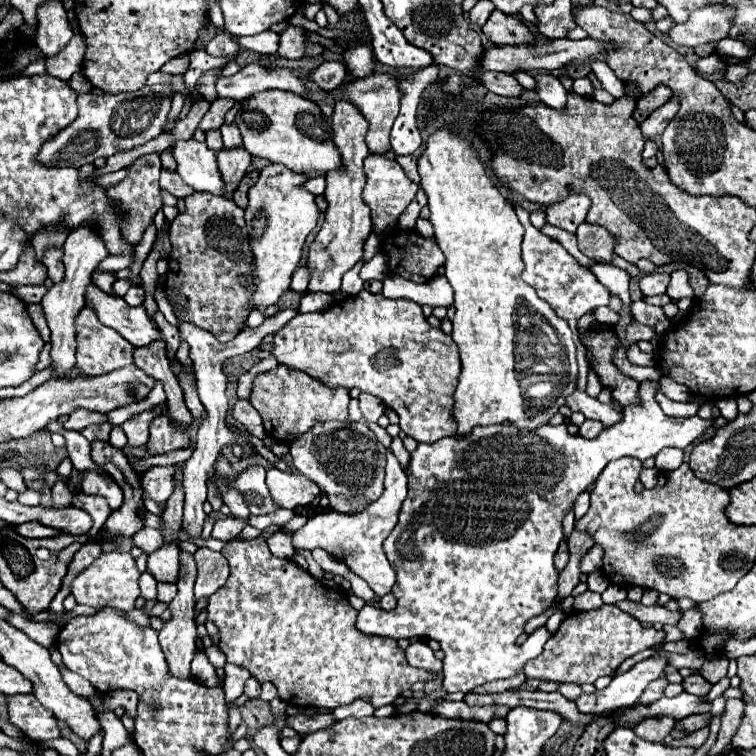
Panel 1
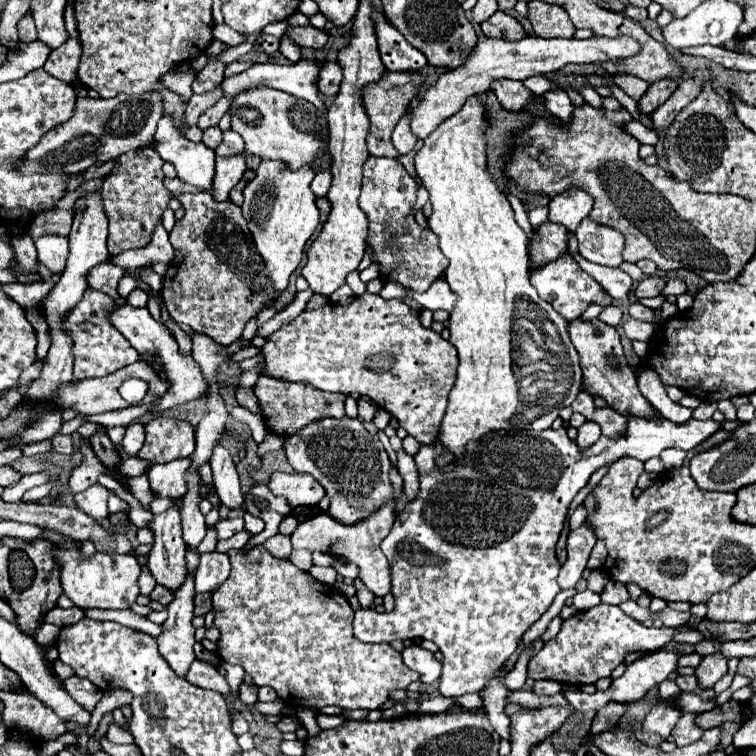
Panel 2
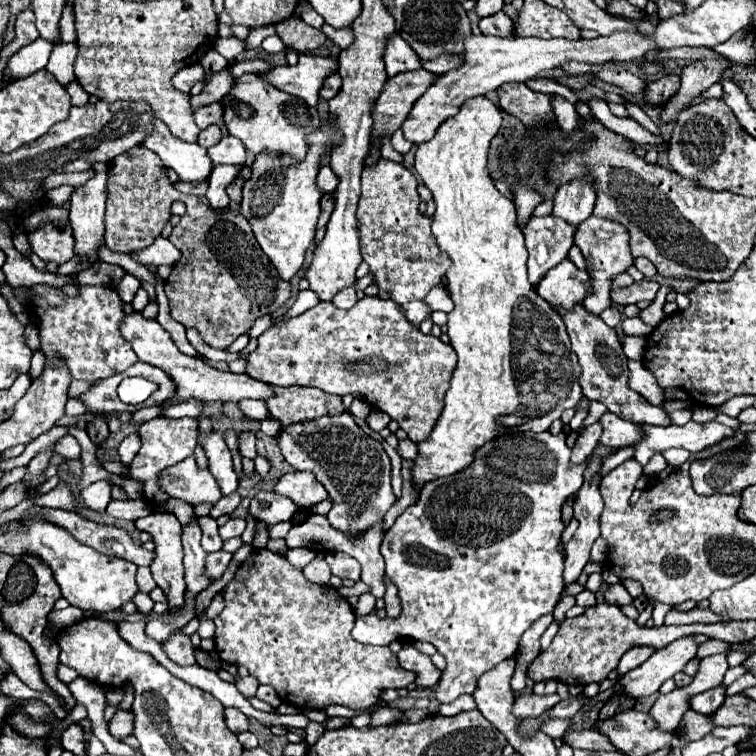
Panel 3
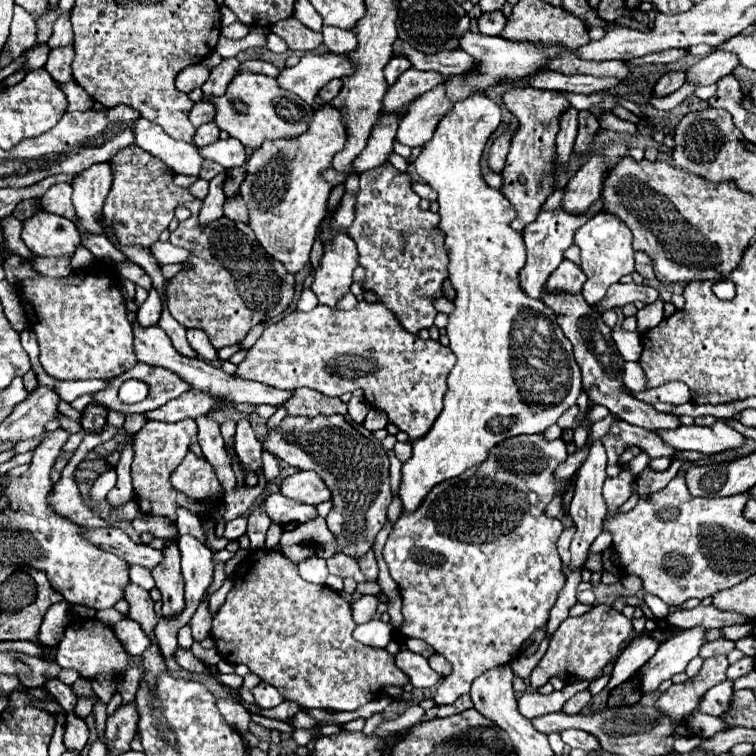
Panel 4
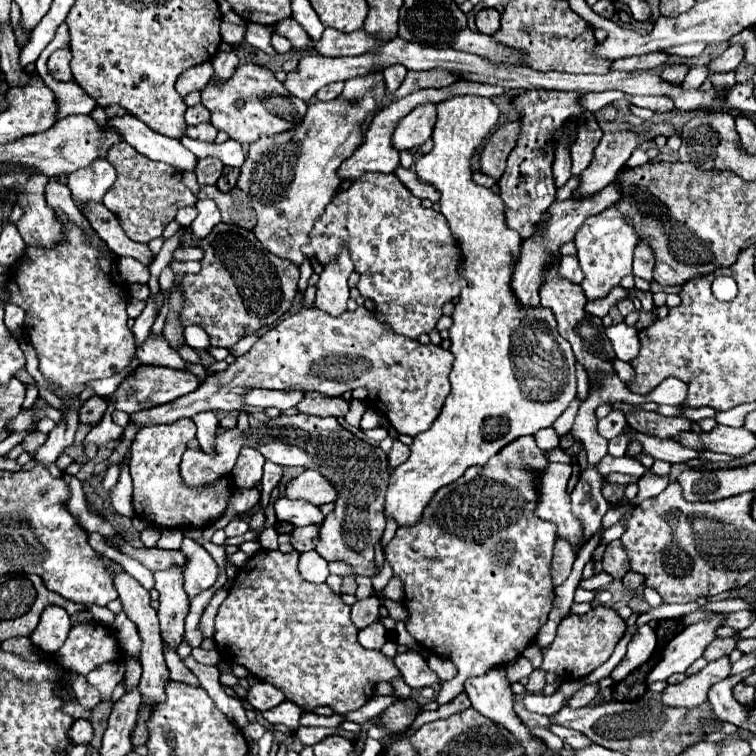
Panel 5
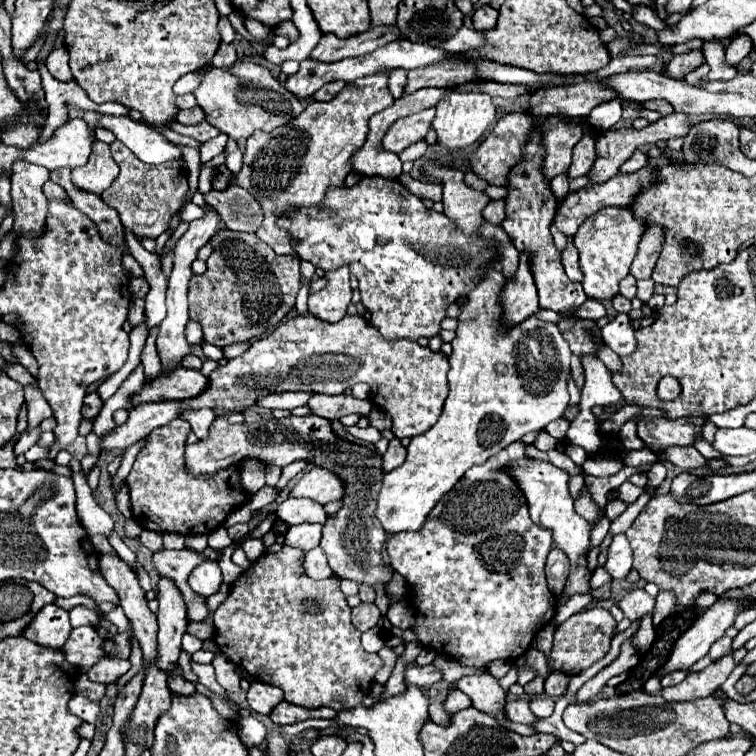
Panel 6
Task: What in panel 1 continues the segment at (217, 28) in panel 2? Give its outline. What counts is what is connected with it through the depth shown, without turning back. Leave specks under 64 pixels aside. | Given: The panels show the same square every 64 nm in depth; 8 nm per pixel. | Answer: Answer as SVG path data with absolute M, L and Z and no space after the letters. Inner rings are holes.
M260 32L256 36L234 36L236 42L240 42L242 48L260 52L260 54L276 54L278 50L278 34L274 32Z

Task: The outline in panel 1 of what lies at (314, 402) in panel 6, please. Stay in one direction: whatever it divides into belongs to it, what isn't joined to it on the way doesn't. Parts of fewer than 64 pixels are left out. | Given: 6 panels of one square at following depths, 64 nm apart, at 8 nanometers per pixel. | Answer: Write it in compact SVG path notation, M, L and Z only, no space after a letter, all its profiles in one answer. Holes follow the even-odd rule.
M278 366L270 372L256 376L250 402L262 416L266 434L280 444L288 444L300 434L308 432L316 422L346 420L350 396L346 388L328 388L304 372Z

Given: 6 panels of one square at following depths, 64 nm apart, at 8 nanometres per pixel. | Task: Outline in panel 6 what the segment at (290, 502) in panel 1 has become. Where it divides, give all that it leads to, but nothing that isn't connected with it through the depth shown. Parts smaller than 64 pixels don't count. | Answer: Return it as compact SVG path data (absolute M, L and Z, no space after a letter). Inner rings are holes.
M312 468L306 472L290 492L290 496L296 498L310 498L320 504L328 504L332 500L344 498L344 482L332 472L326 472L324 468Z

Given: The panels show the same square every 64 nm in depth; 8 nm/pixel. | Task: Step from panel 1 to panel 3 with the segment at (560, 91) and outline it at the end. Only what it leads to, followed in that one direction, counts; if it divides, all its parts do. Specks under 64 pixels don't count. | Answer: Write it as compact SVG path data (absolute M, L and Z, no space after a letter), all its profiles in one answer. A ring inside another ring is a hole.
M554 96L552 106L554 106L556 122L562 128L562 134L572 136L576 132L576 128L578 128L578 112L576 112L576 108L570 102L566 102L564 98L560 98L560 96Z

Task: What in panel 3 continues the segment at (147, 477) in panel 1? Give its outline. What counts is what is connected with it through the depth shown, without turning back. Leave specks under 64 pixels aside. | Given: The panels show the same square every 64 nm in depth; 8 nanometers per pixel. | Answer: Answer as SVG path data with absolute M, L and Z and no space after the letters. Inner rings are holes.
M188 456L180 464L162 472L160 484L166 494L186 500L192 506L198 506L202 502L216 504L222 498L214 476L208 470L200 470L194 456Z

